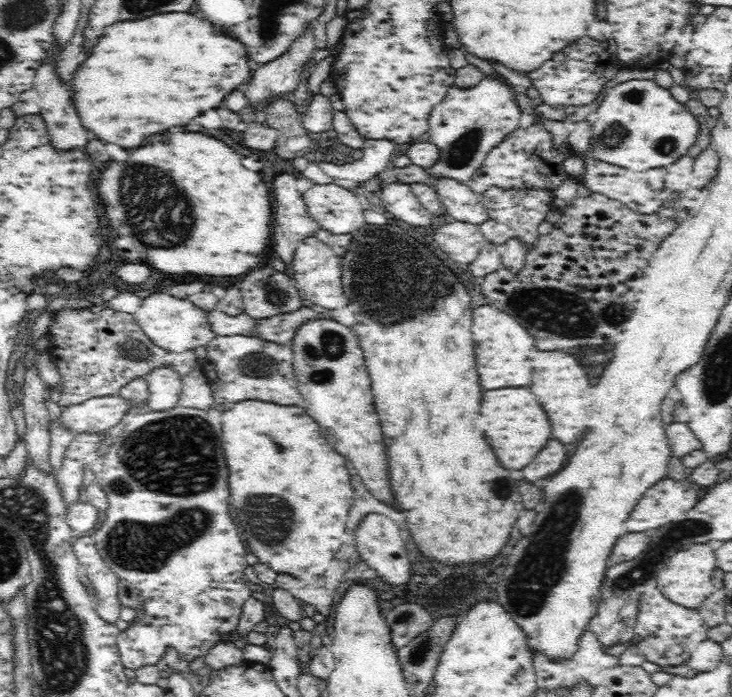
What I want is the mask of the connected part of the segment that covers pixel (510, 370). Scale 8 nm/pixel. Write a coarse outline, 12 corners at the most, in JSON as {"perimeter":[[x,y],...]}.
{"perimeter":[[489,302],[470,306],[480,388],[524,386],[538,352]]}

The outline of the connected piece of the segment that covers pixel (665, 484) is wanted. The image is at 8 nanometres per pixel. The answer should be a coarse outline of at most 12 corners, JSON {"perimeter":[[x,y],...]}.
{"perimeter":[[688,480],[651,484],[624,520],[646,533],[677,521],[698,500]]}

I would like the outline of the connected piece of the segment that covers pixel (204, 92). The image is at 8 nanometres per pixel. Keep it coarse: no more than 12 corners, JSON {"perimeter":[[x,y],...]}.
{"perimeter":[[186,12],[106,24],[70,72],[100,142],[134,148],[246,80]]}

